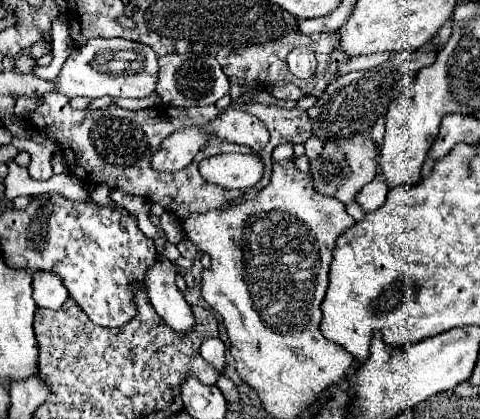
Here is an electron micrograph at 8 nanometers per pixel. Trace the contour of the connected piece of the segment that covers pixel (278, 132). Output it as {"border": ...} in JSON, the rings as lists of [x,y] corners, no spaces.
{"border":[[[253,104],[251,114],[257,116],[271,132],[271,142],[265,146],[263,152],[259,152],[263,158],[263,164],[265,164],[263,180],[257,184],[257,190],[261,190],[269,184],[269,178],[271,178],[269,160],[271,160],[273,148],[279,144],[285,144],[285,142],[291,142],[291,144],[307,142],[313,136],[313,124],[311,124],[311,118],[307,116],[307,110],[301,110],[301,108],[289,110],[289,108]]]}

